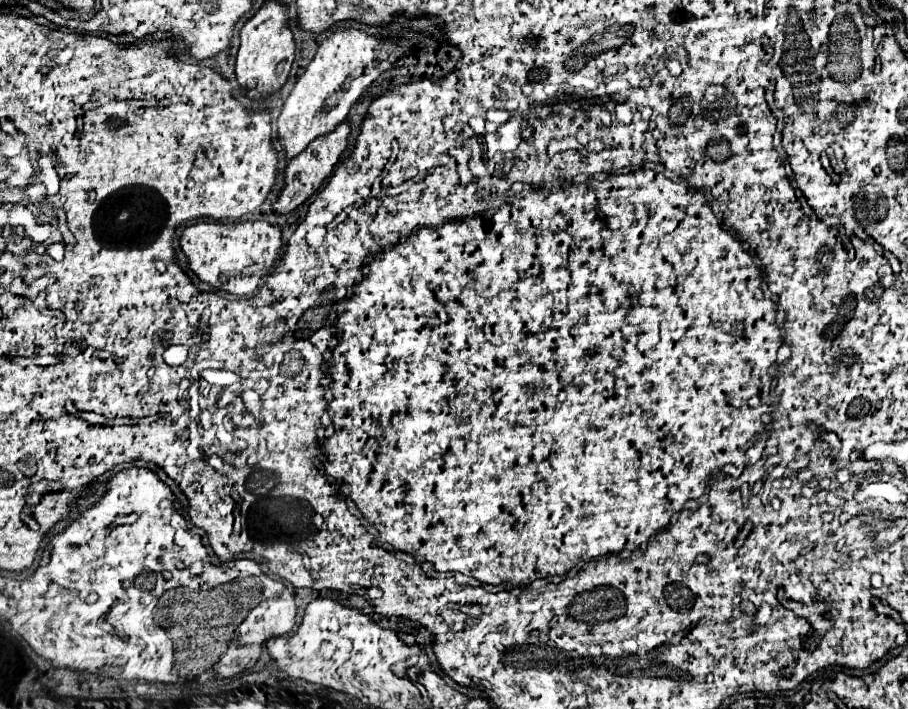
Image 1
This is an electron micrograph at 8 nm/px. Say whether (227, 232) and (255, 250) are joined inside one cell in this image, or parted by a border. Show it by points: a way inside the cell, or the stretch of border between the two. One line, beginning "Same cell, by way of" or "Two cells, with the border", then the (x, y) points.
Same cell, by way of (240, 240), (242, 247), (254, 251)

